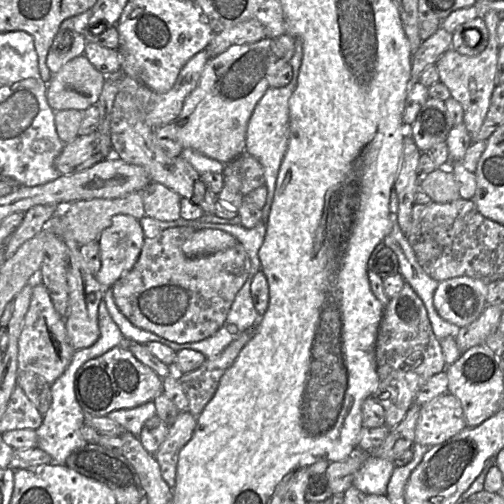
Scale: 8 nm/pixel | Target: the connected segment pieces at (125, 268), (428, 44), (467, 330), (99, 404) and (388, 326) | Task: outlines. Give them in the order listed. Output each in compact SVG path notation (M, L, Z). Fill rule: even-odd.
M117 214L98 238L101 268L95 279L103 288L112 288L137 262L145 241L140 221Z
M439 28L429 39L423 41L412 56L411 78L417 80L428 67L435 65L440 57L451 49L452 33Z
M487 305L480 316L467 326L459 327L455 337L461 353L484 344L487 337L498 329L502 311L493 305Z
M125 345L87 361L76 373L76 397L85 413L102 417L120 409L131 409L153 401L161 393L163 378L139 361Z
M409 283L389 300L382 313L375 346L378 387L371 396L385 411L385 425L394 428L412 406L421 386L448 366L426 308Z

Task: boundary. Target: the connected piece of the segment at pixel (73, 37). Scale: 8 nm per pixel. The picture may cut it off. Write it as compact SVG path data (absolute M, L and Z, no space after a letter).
M59 30L47 55L47 66L52 73L58 72L68 61L84 55L85 37L71 30Z

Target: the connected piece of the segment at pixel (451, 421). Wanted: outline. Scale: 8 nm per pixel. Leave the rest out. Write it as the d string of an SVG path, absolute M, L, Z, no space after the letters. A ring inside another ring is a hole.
M450 393L436 396L420 405L415 426L415 443L432 447L467 427L461 403Z

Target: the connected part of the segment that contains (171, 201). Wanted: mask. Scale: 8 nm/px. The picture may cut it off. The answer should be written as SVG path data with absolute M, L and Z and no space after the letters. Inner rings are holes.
M151 181L142 191L145 215L160 221L181 218L181 196L162 183Z

